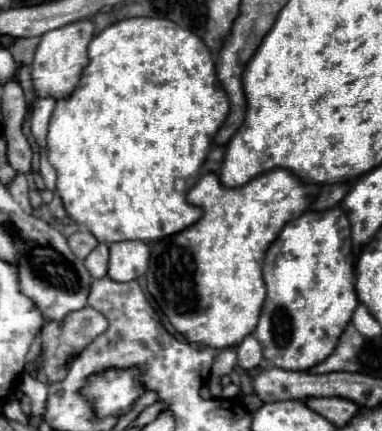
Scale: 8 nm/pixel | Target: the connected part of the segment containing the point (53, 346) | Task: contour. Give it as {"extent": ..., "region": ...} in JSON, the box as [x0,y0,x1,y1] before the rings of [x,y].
{"extent":[40,306,108,382],"region":[[[86,306],[82,310],[70,312],[64,320],[60,322],[50,322],[48,326],[44,326],[42,330],[42,350],[40,350],[40,358],[42,358],[42,368],[46,372],[48,382],[60,382],[64,380],[64,376],[68,374],[68,368],[72,364],[72,360],[100,334],[104,334],[108,328],[108,320],[102,312]]]}

